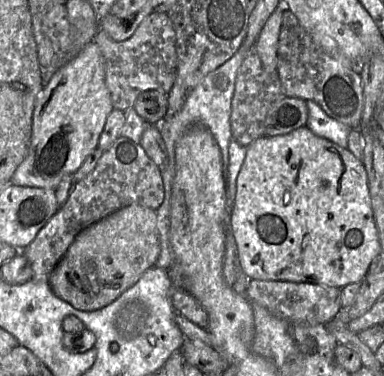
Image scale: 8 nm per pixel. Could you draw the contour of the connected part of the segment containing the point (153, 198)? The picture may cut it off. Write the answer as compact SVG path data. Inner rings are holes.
M119 136L102 152L95 168L75 183L66 202L39 230L33 241L19 250L31 264L33 276L30 280L48 281L50 273L74 238L86 227L130 204L140 204L156 210L163 200L161 168L147 156L140 143Z

